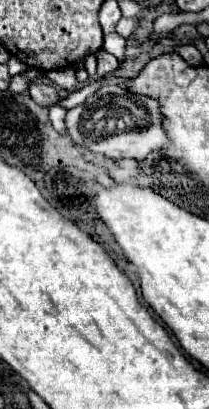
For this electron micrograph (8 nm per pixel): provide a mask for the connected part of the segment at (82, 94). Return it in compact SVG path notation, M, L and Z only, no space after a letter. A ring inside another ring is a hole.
M100 79L91 80L90 83L88 83L87 85L72 92L65 99L62 99L62 101L60 102L60 105L67 110L73 107L76 107L78 105L81 105L82 103L84 103L84 101L86 101L86 99L88 99L88 97L91 97L92 95L94 95L94 92L97 91L97 86L98 86L98 89L101 87Z

